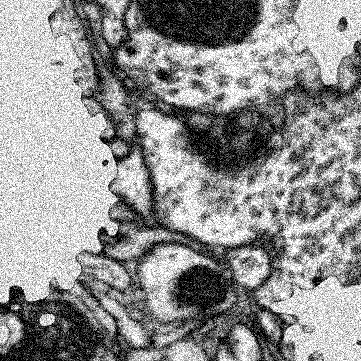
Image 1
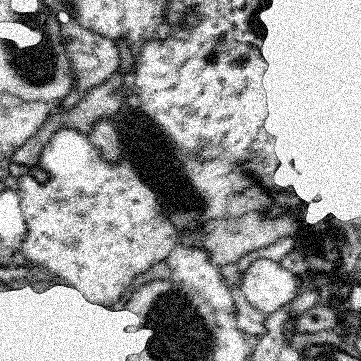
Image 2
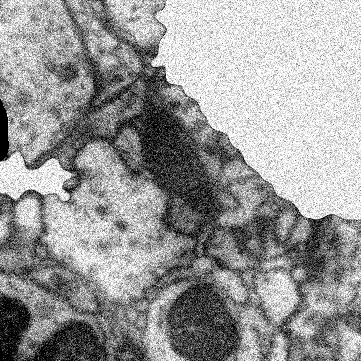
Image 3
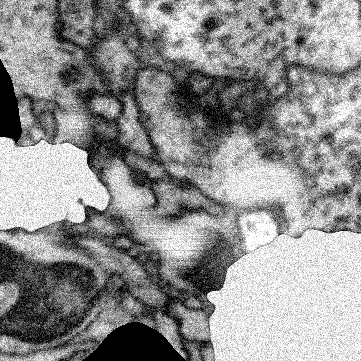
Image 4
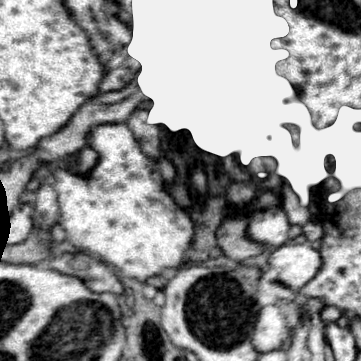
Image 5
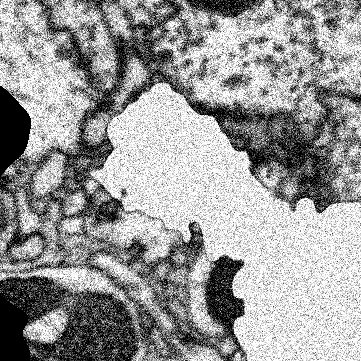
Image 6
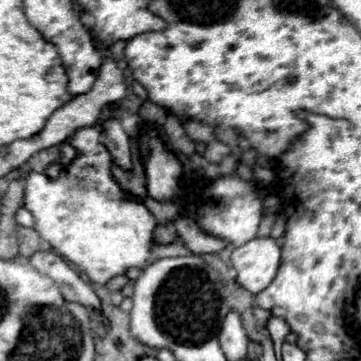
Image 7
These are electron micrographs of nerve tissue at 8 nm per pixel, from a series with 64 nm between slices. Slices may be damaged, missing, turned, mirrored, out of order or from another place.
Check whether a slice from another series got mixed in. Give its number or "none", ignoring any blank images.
none

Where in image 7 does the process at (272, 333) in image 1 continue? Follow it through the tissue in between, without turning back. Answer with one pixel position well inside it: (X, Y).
(278, 329)

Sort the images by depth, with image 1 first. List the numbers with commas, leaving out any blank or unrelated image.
1, 4, 6, 7, 5, 3, 2

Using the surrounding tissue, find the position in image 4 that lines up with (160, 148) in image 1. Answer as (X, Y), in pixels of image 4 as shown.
(156, 108)

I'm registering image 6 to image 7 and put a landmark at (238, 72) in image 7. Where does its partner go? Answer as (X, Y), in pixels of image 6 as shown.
(259, 56)

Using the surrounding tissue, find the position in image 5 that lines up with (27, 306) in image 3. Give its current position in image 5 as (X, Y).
(28, 293)

